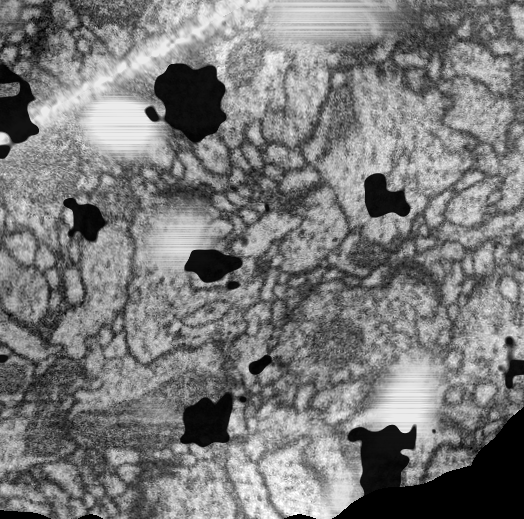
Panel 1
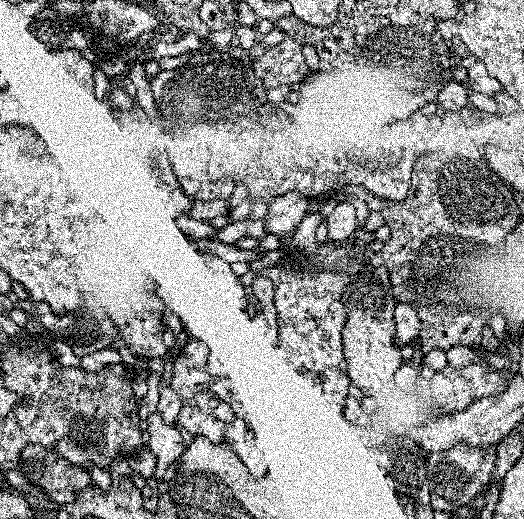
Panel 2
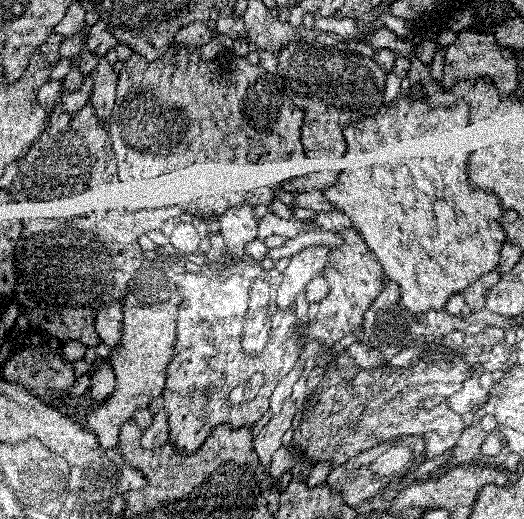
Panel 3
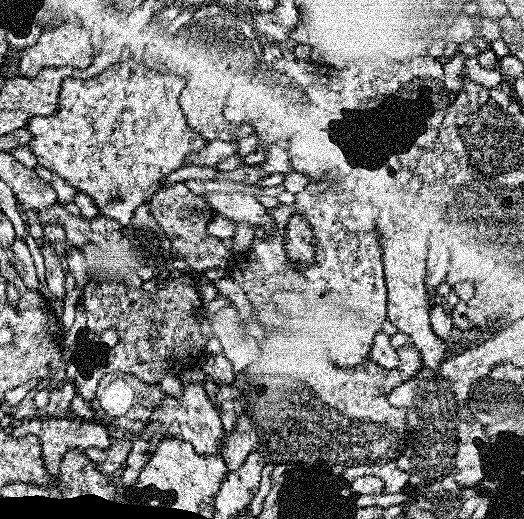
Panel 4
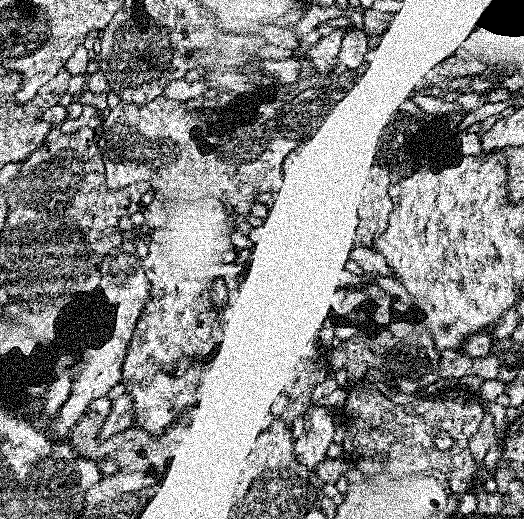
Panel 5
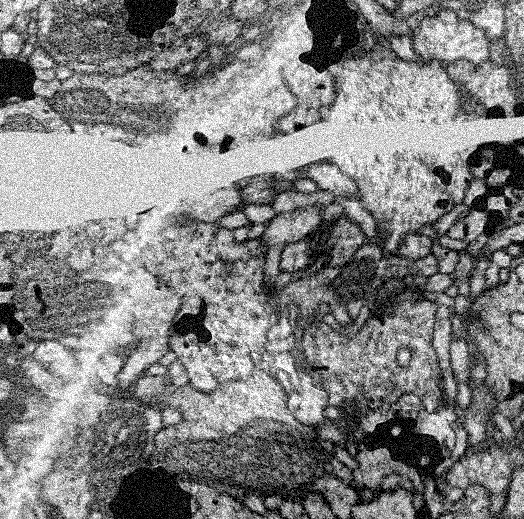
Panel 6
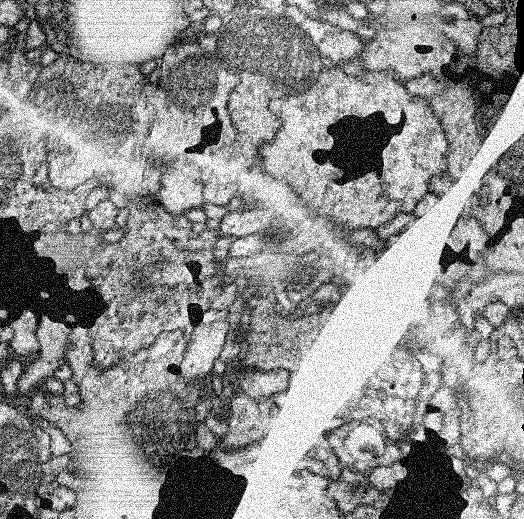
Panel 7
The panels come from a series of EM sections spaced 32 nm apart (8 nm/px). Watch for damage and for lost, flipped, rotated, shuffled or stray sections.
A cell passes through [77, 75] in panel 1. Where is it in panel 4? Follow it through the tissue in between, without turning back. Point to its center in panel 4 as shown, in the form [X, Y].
[452, 71]

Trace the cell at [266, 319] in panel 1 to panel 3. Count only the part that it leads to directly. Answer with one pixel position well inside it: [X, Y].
[282, 391]

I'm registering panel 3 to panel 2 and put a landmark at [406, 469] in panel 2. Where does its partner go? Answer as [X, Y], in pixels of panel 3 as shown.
[94, 484]

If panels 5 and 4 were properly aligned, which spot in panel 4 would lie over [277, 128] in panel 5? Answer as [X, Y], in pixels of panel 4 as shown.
[255, 74]

